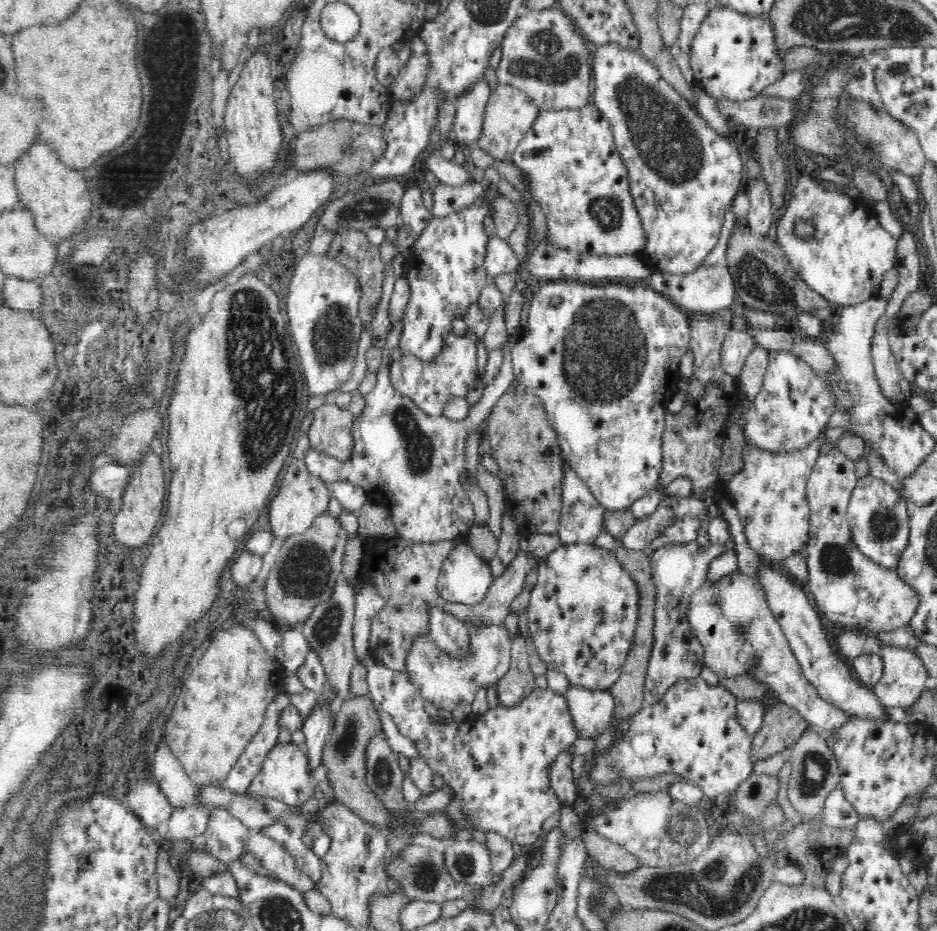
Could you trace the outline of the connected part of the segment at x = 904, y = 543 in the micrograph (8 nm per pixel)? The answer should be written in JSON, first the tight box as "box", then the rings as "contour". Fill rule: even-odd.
{"box":[846,473,913,570],"contour":[[[869,473],[857,478],[846,512],[850,540],[866,558],[883,568],[896,570],[909,547],[913,508],[908,503],[906,497],[880,478]]]}

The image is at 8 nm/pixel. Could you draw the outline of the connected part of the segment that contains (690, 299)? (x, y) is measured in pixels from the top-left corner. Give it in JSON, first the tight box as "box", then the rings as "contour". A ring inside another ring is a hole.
{"box":[646,265,736,313],"contour":[[[729,265],[700,266],[693,273],[673,275],[672,273],[650,270],[646,276],[646,282],[658,292],[669,293],[673,300],[677,301],[686,312],[714,313],[729,308],[736,299],[736,287],[734,277],[730,272]]]}

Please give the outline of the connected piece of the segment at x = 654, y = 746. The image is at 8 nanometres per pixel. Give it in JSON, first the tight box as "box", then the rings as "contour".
{"box":[617,677,752,805],"contour":[[[702,677],[682,679],[670,685],[654,704],[645,703],[634,715],[627,730],[626,743],[618,746],[617,768],[632,780],[657,774],[678,774],[680,778],[700,788],[707,804],[715,805],[736,792],[741,782],[752,774],[752,737],[736,723],[737,697],[724,687],[708,684]]]}

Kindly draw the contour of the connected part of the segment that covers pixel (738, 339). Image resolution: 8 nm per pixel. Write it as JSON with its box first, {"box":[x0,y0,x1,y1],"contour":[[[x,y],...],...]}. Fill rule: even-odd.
{"box":[721,328,757,377],"contour":[[[730,328],[721,350],[725,371],[737,377],[744,368],[747,356],[756,347],[757,344],[750,335]]]}

